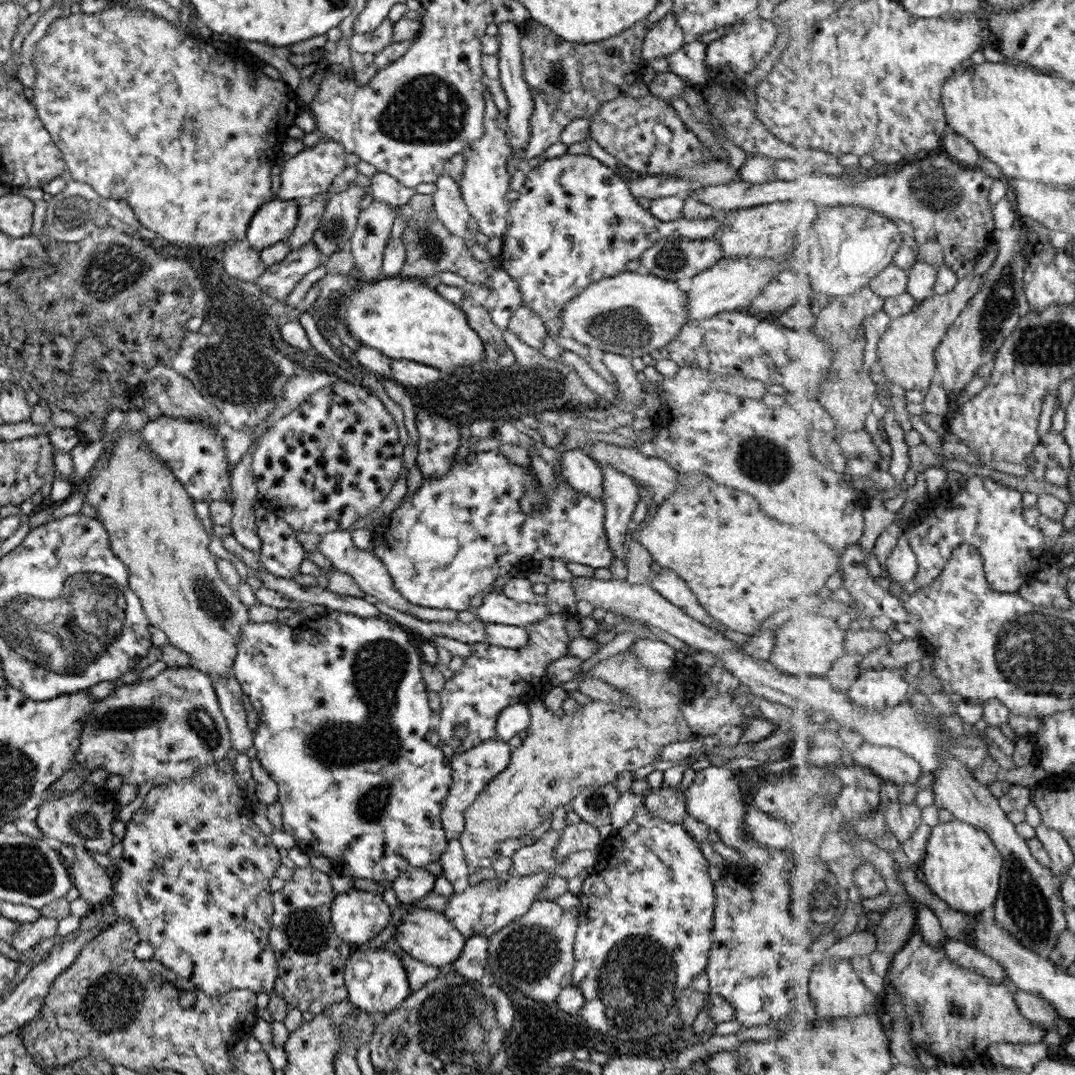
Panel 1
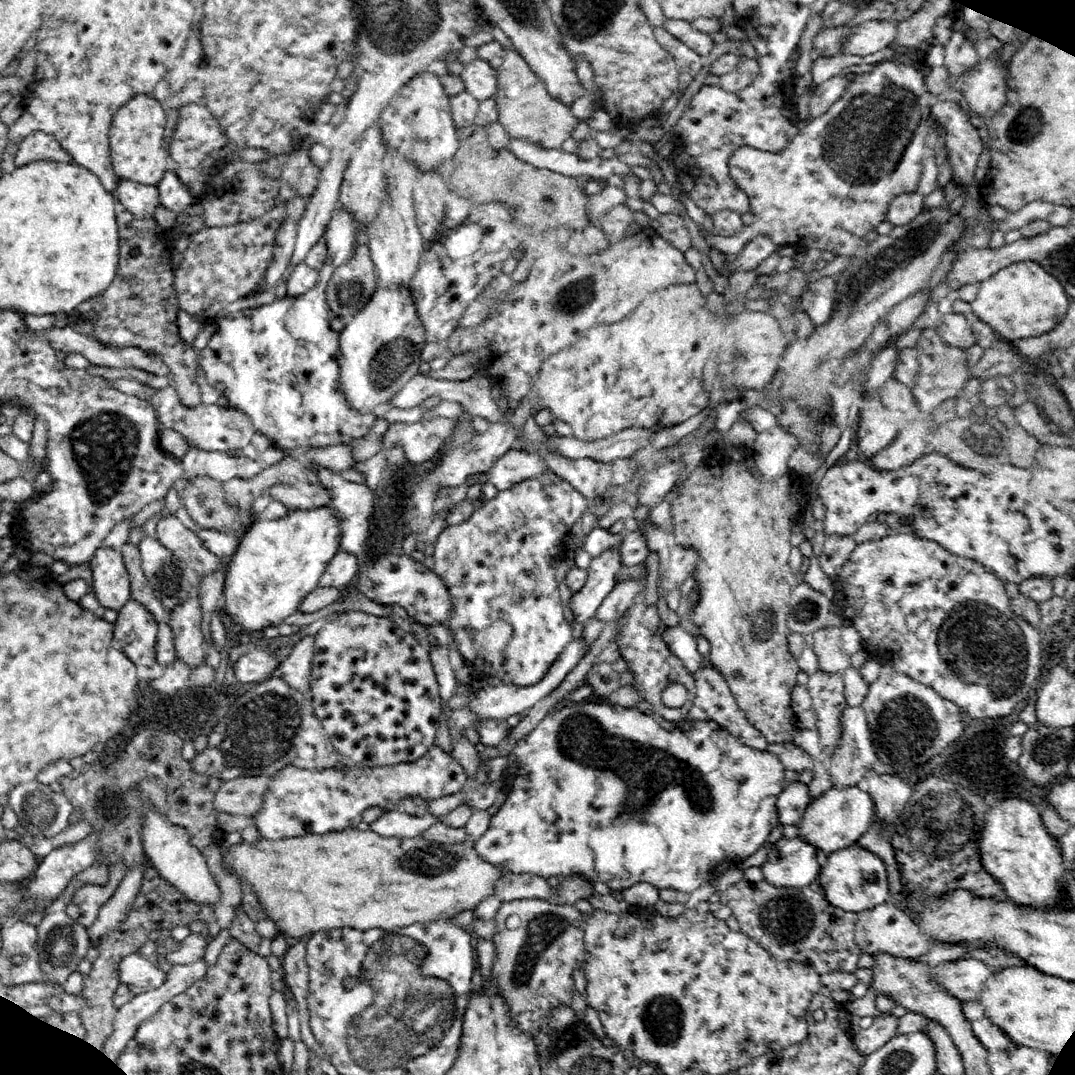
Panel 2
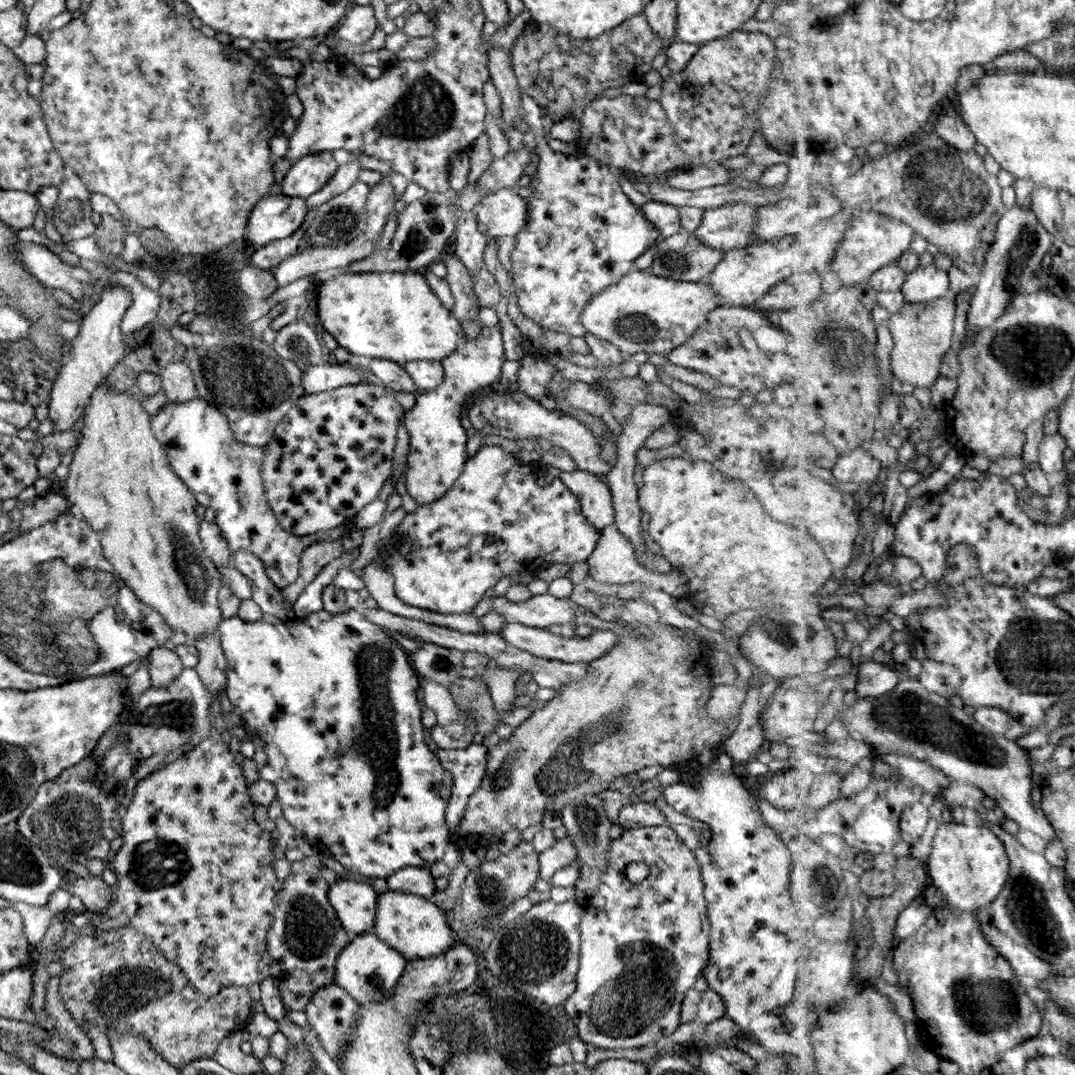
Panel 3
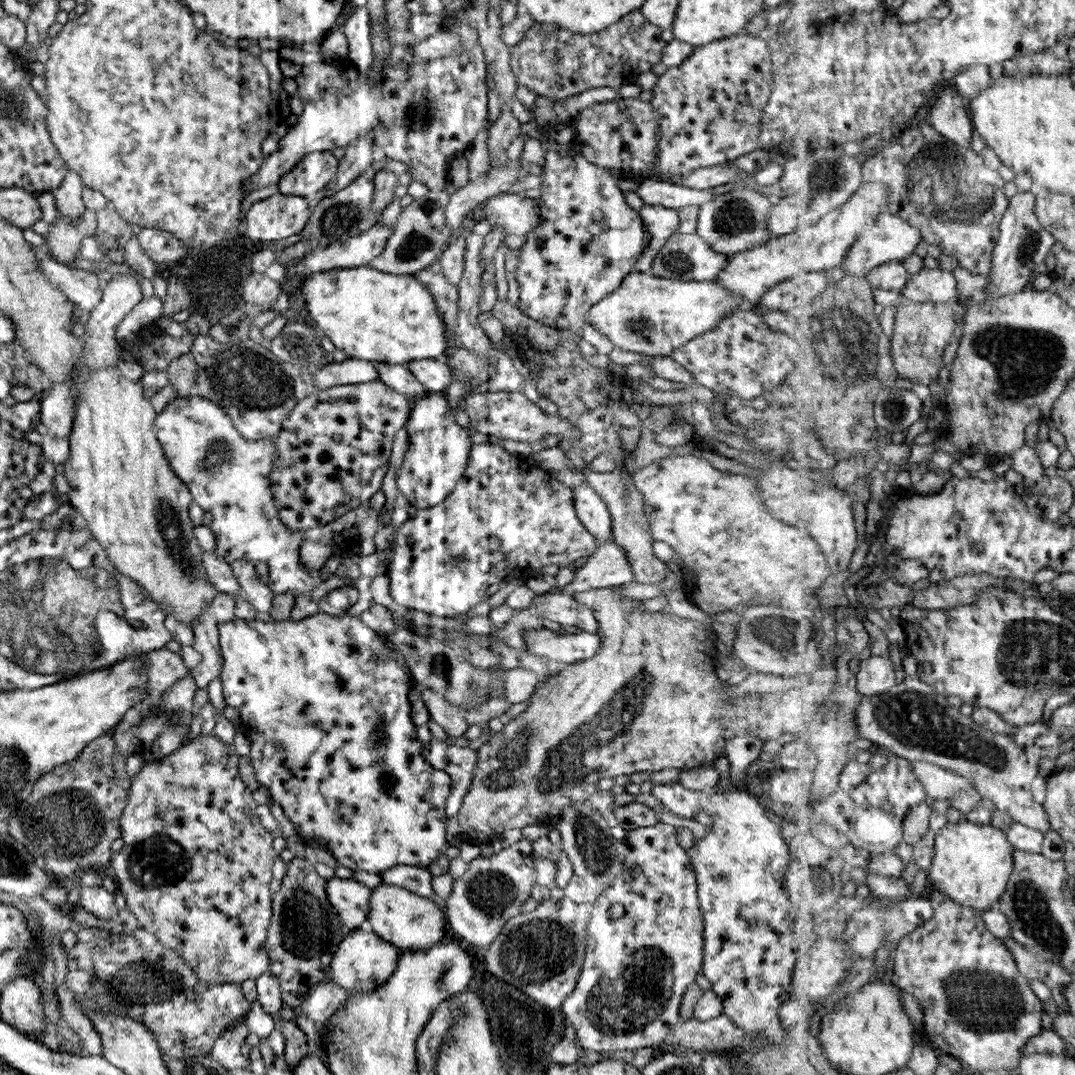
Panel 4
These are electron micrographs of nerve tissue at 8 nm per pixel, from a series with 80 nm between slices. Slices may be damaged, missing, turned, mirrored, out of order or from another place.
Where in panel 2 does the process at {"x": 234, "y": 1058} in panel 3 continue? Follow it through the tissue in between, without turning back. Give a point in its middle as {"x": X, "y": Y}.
{"x": 882, "y": 1030}

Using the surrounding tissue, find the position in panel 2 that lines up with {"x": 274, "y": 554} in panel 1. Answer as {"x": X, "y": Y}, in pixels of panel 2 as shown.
{"x": 435, "y": 781}

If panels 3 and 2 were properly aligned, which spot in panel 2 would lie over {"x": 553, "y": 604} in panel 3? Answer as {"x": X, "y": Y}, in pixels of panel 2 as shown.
{"x": 604, "y": 553}

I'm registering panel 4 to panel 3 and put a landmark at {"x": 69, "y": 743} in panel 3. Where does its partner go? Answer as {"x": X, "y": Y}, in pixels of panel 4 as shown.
{"x": 69, "y": 743}

